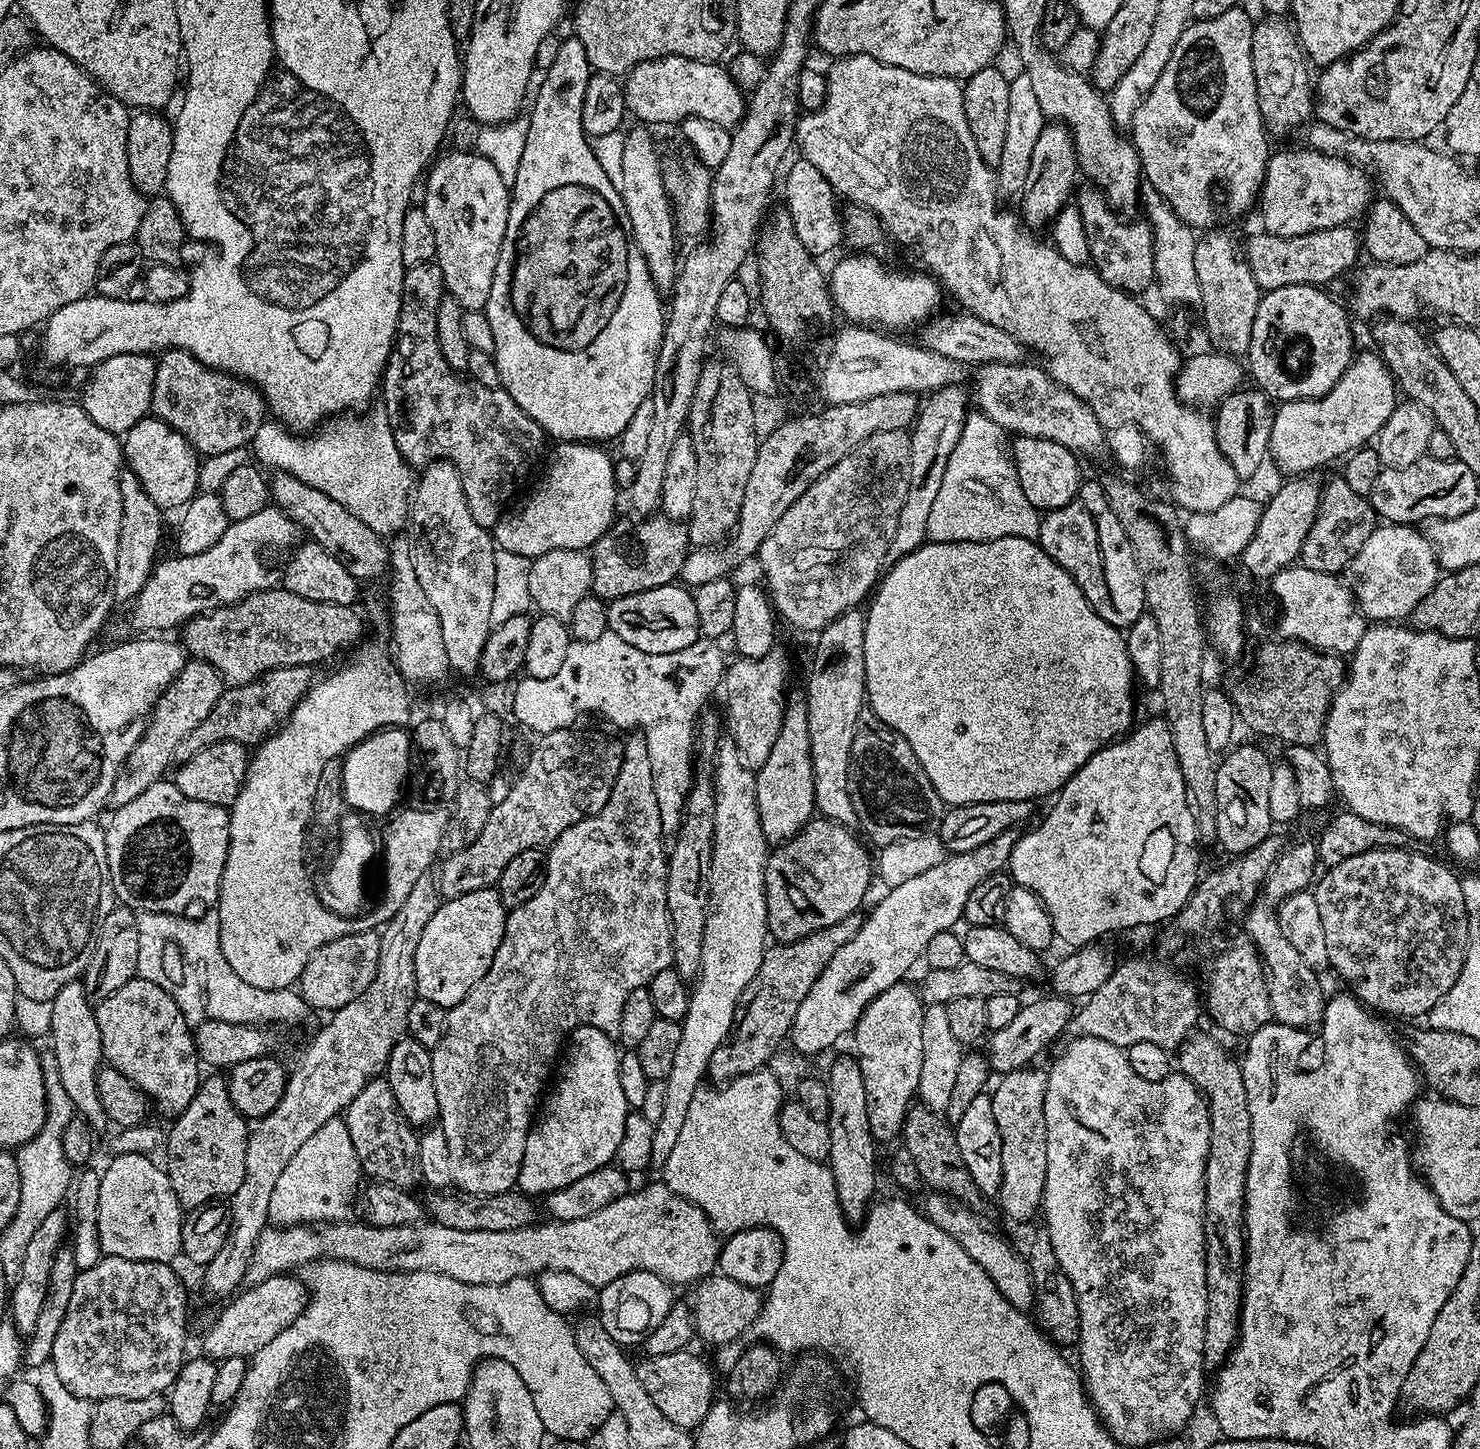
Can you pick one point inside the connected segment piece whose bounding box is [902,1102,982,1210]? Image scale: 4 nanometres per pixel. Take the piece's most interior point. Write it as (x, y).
(932, 1141)

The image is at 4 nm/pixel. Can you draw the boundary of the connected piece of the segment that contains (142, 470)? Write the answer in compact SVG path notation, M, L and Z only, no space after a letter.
M154 415L143 416L123 434L122 460L127 471L136 475L138 482L142 482L142 490L150 494L152 501L161 510L183 509L200 492L198 470L201 457L192 449L190 442L186 442L182 434L178 434L178 430Z

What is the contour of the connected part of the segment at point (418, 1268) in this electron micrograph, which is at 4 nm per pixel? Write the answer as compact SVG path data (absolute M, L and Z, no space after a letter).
M663 1182L648 1184L645 1188L638 1189L637 1192L636 1189L629 1190L622 1198L618 1198L618 1202L610 1202L610 1206L602 1206L602 1210L594 1210L594 1214L586 1214L586 1218L557 1220L555 1222L547 1222L548 1224L537 1222L528 1224L525 1228L519 1228L518 1230L454 1230L450 1226L442 1226L435 1222L421 1222L411 1224L410 1226L394 1226L393 1228L375 1228L373 1224L367 1222L361 1222L361 1224L352 1223L325 1222L315 1226L310 1224L294 1224L291 1226L269 1226L265 1228L264 1233L261 1234L258 1242L254 1246L254 1254L250 1258L250 1266L244 1275L245 1281L249 1285L261 1284L262 1282L266 1282L266 1278L270 1278L271 1276L289 1273L291 1270L299 1269L303 1265L323 1261L325 1258L335 1258L344 1261L346 1264L356 1264L360 1268L369 1268L375 1272L441 1272L450 1278L458 1278L458 1282L466 1282L467 1284L501 1284L502 1282L510 1282L519 1276L536 1278L543 1272L554 1270L569 1271L570 1274L582 1278L583 1281L590 1283L596 1289L604 1288L610 1282L614 1282L614 1278L622 1278L631 1272L658 1274L658 1278L667 1280L669 1285L672 1286L677 1286L676 1284L689 1284L689 1286L692 1286L703 1280L704 1277L711 1276L717 1271L718 1261L720 1259L720 1245L722 1243L721 1237L718 1235L716 1229L708 1221L708 1215L694 1202L682 1198L677 1192L672 1192L670 1186Z

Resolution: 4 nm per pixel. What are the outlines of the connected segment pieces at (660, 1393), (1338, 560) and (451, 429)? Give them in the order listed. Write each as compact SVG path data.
M692 1350L672 1354L645 1355L641 1364L635 1365L638 1382L654 1398L654 1406L674 1422L674 1426L695 1430L706 1418L717 1395L716 1384L712 1381L713 1369L703 1364Z
M1336 474L1329 484L1323 485L1318 514L1314 518L1314 526L1310 526L1310 534L1306 534L1306 542L1302 542L1299 563L1310 570L1343 573L1343 568L1355 561L1358 550L1362 550L1366 538L1370 538L1377 526L1378 517L1369 497L1354 494L1343 475Z
M434 262L405 268L396 340L392 344L392 352L388 355L388 364L384 367L382 377L382 412L388 419L394 442L405 462L413 469L423 470L435 460L449 460L454 470L458 470L458 478L462 478L462 490L466 494L470 514L474 514L474 522L492 530L505 515L512 495L531 474L544 448L546 433L538 426L538 422L534 422L534 418L530 418L530 414L522 411L514 398L510 398L505 388L482 386L477 380L454 371L446 358L442 358L442 350L438 350L436 323L438 302L445 294L442 270Z

